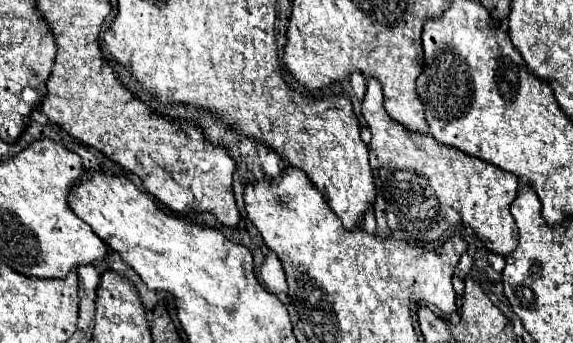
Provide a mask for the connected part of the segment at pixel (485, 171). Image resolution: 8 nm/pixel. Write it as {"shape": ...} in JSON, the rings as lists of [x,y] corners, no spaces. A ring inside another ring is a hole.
{"shape":[[[368,79],[366,83],[362,115],[372,131],[370,149],[382,165],[378,169],[382,195],[410,245],[438,247],[444,239],[448,239],[448,231],[454,231],[458,225],[470,225],[488,251],[508,257],[516,249],[518,229],[510,215],[510,205],[518,195],[516,175],[442,145],[430,135],[400,127],[382,107],[382,87],[376,79]],[[430,213],[436,213],[442,221],[430,223]]]}

